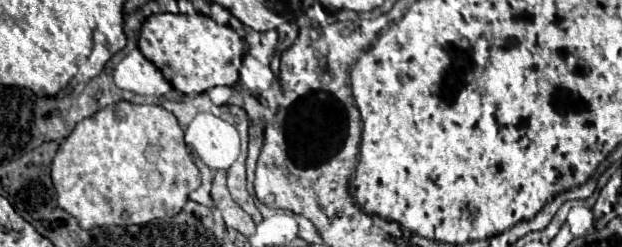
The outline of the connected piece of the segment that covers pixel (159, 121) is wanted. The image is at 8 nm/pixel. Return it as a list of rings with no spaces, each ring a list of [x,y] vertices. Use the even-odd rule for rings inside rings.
[[[119,101],[83,119],[73,133],[59,145],[51,163],[51,179],[57,191],[57,203],[73,215],[81,229],[145,225],[153,219],[177,215],[189,193],[201,185],[201,173],[185,145],[183,129],[175,115],[161,105],[135,105]]]

